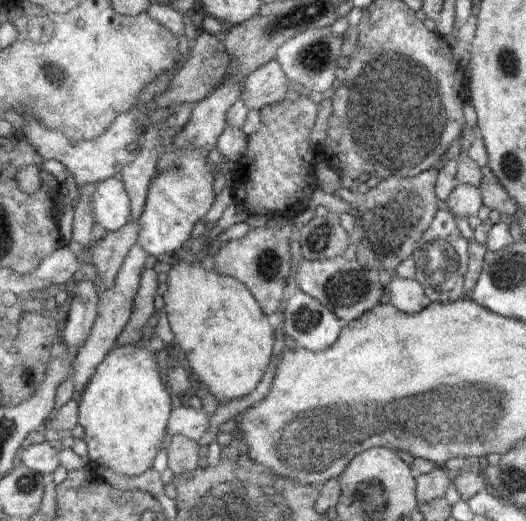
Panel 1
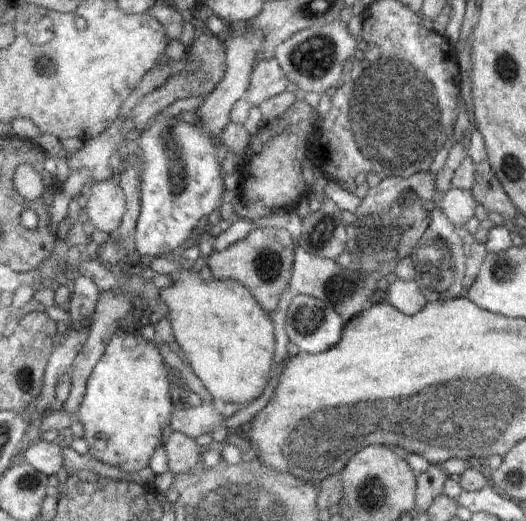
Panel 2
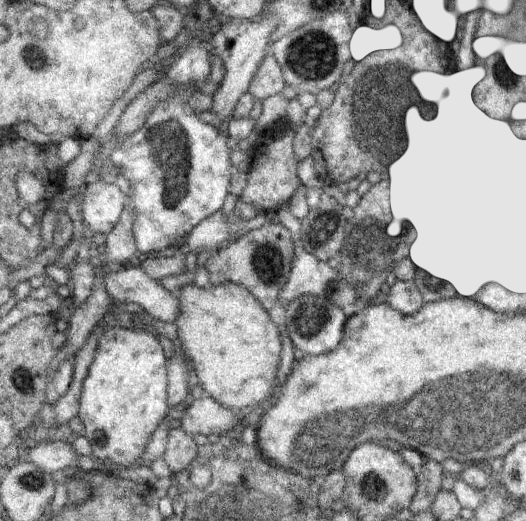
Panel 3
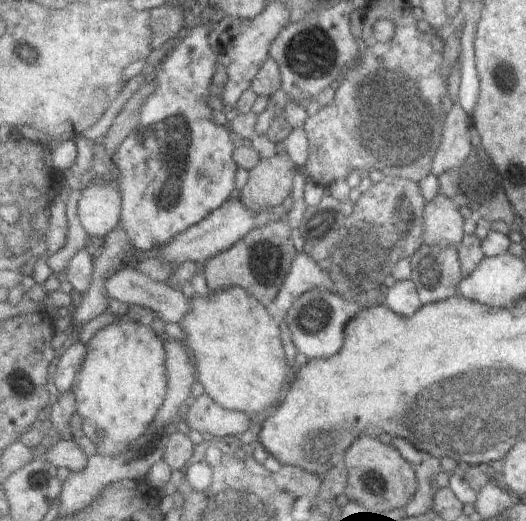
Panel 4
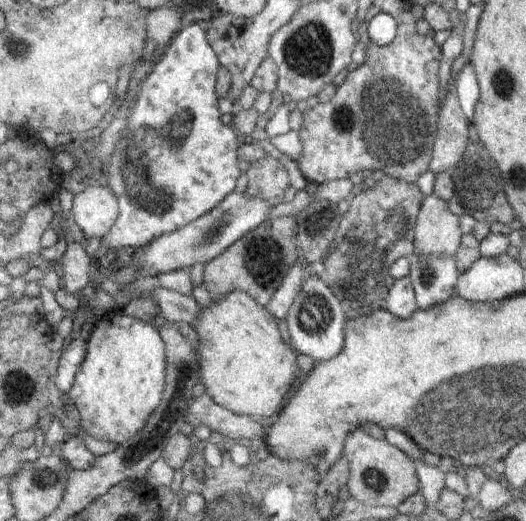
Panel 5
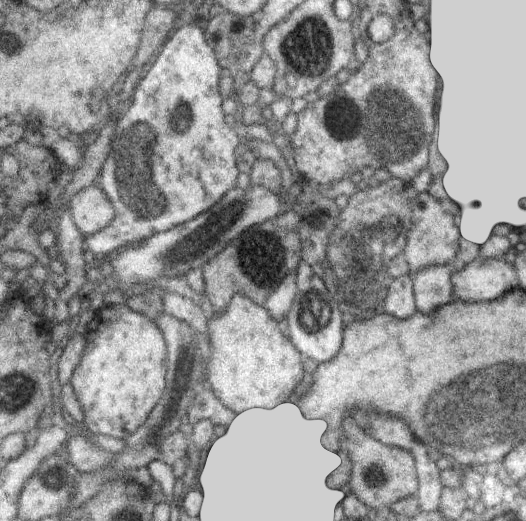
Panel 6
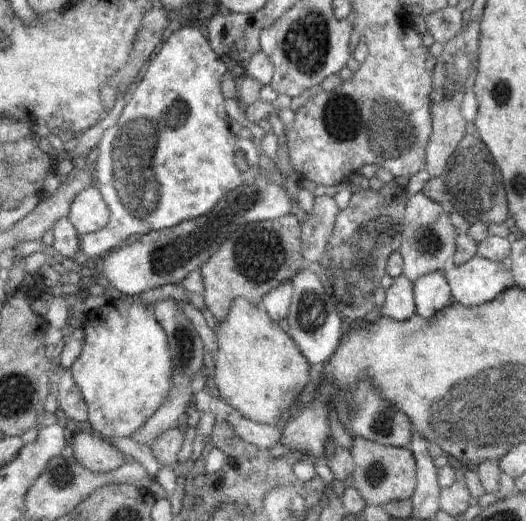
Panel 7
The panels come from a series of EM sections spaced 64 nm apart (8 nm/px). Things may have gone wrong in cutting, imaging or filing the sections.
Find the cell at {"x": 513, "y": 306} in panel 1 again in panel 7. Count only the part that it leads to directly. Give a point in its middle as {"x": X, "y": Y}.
{"x": 475, "y": 283}

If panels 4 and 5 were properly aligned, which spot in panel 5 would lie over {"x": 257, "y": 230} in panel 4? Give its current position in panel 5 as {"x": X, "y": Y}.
{"x": 257, "y": 230}

